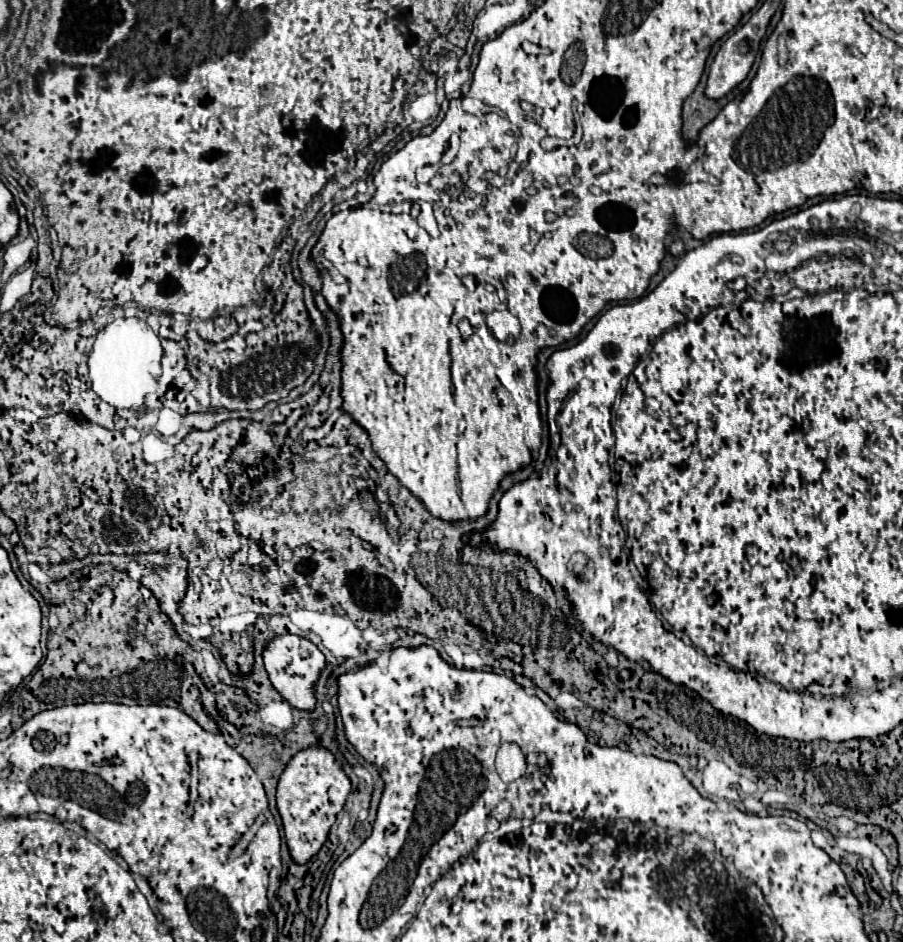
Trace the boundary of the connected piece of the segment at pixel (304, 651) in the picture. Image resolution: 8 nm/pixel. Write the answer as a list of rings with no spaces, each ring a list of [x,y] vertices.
[[[298,635],[276,637],[274,641],[270,641],[270,645],[264,651],[264,665],[270,675],[272,685],[296,709],[314,709],[314,705],[316,705],[314,681],[318,679],[324,663],[326,663],[326,659],[322,655],[322,651],[310,639],[298,637]]]

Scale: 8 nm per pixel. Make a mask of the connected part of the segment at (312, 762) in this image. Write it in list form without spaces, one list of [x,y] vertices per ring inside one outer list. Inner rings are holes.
[[[310,747],[298,751],[278,781],[278,811],[284,825],[286,843],[296,863],[310,861],[328,839],[328,831],[336,821],[336,813],[344,807],[350,793],[350,779],[344,775],[340,763],[324,747]]]

